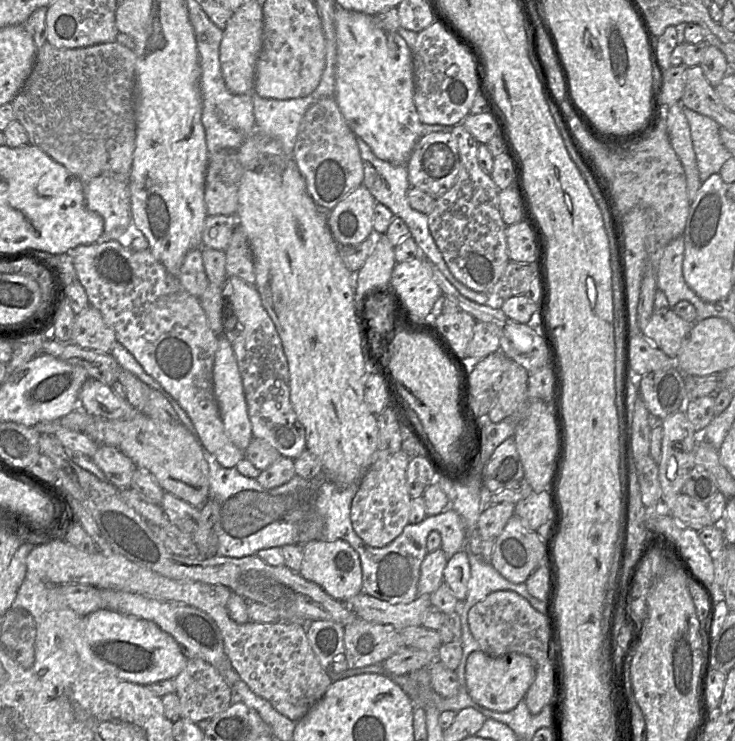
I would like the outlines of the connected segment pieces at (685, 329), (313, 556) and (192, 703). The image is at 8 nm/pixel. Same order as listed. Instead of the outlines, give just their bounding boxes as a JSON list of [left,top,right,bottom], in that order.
[[641,308,694,359],[299,540,362,602],[174,658,234,722]]

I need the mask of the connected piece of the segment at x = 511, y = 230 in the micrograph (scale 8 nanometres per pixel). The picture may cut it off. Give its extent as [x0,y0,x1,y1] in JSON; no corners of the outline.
[506,219,536,263]

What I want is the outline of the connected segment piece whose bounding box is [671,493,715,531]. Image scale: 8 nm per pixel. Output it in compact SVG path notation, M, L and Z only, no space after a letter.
M680 493L671 506L671 514L697 531L715 524L707 504L703 504L684 493Z

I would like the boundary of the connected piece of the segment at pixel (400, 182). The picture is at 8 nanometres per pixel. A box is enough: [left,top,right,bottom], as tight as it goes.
[357,138,500,304]

